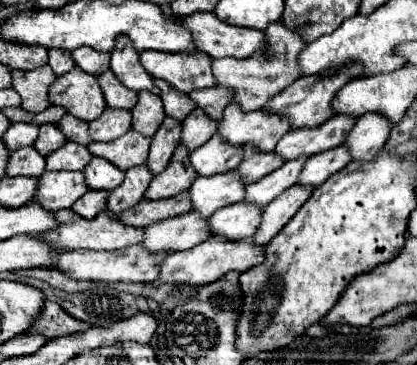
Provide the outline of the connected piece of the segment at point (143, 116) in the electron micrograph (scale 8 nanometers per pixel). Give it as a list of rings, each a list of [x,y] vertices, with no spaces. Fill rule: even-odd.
[[[139,91],[139,101],[131,111],[131,115],[133,115],[133,129],[145,137],[151,137],[165,119],[161,97],[151,91]]]

